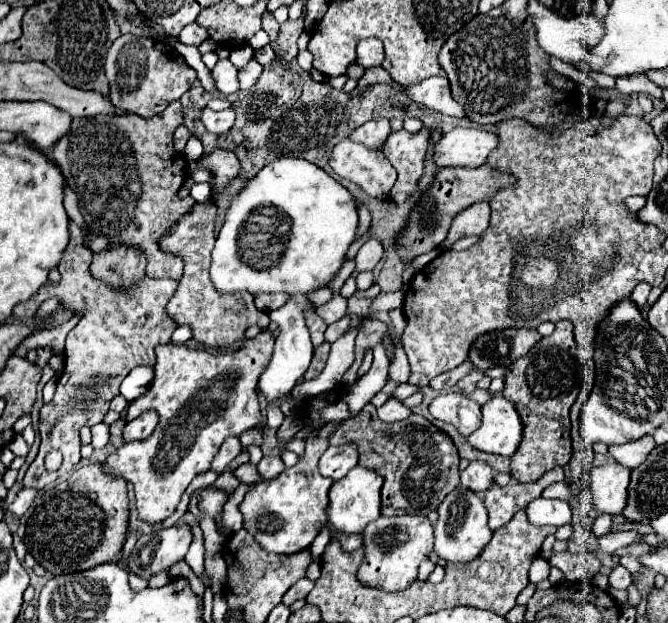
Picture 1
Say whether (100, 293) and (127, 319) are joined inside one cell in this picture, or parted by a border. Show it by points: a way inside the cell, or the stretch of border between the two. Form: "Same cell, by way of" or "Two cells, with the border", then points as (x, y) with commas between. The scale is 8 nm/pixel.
Same cell, by way of (122, 303)

